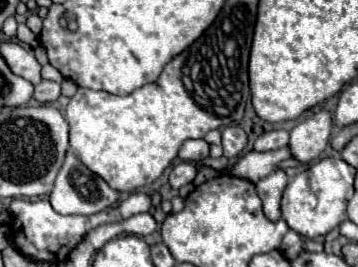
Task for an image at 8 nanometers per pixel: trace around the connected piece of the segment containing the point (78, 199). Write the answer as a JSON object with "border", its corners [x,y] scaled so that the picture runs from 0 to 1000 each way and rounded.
{"border":[[[198,562],[182,577],[182,599],[176,599],[176,622],[154,667],[154,697],[137,727],[137,757],[148,772],[154,794],[165,801],[265,801],[265,794],[282,794],[293,779],[304,779],[310,764],[321,764],[332,742],[332,719],[310,712],[304,689],[277,667],[271,652],[260,652]]]}

